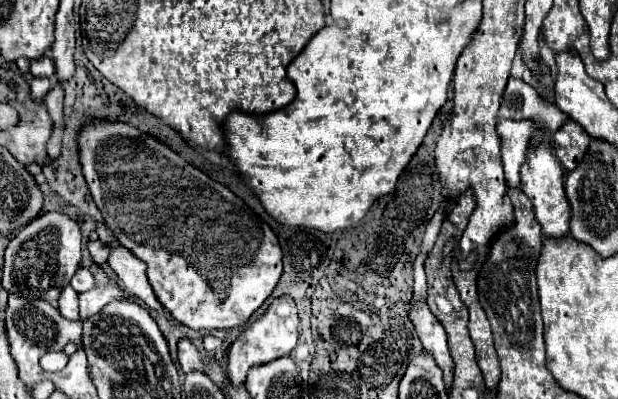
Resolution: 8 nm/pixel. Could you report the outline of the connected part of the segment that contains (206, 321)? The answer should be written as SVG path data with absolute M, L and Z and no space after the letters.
M126 122L86 124L78 134L78 152L86 184L104 222L124 248L148 264L148 282L158 302L176 322L192 330L230 330L242 326L266 302L282 276L278 238L272 228L224 184L188 164L152 134Z

